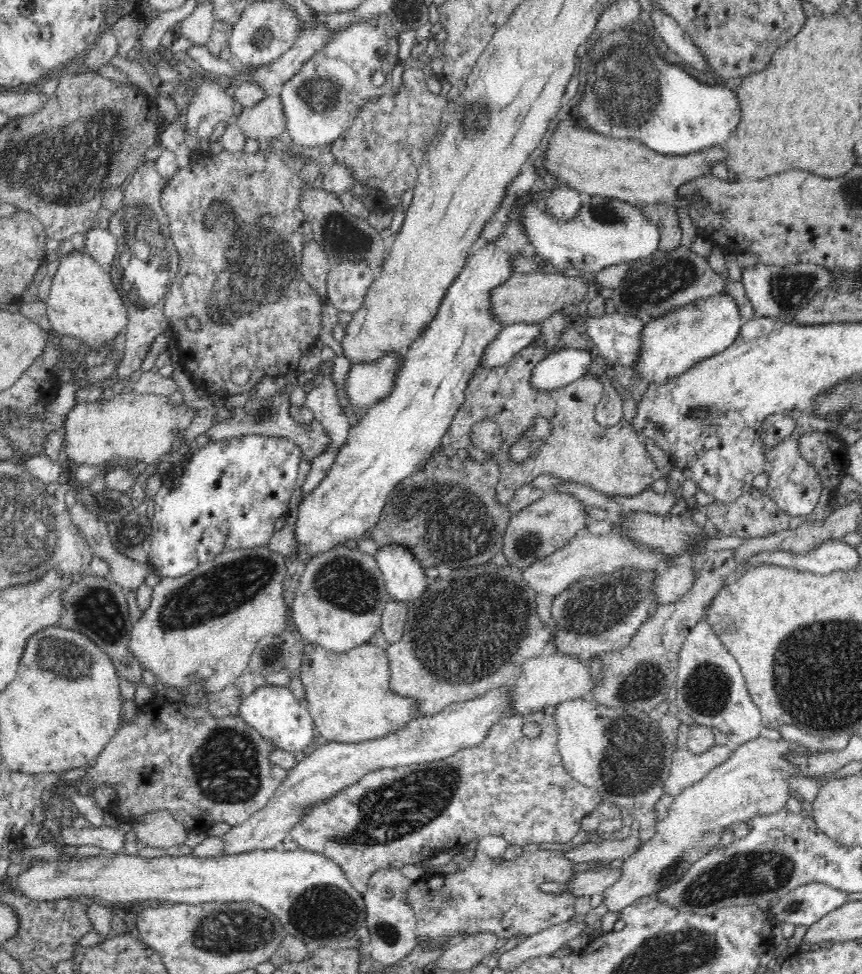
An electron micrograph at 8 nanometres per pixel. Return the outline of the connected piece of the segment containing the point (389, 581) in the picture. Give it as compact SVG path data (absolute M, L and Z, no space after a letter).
M392 543L380 547L373 557L392 599L408 604L424 594L427 576L409 549Z

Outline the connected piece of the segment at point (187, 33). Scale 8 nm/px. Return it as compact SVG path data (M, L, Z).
M202 1L188 17L179 22L179 32L194 45L203 46L211 38L214 24L212 3Z

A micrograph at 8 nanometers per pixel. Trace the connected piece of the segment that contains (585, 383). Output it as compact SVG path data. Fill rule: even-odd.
M573 327L564 328L558 342L554 347L546 347L537 341L531 345L521 348L510 362L495 366L484 367L476 372L468 382L468 388L464 392L464 404L458 408L454 414L454 420L450 422L447 434L442 438L441 449L446 456L454 456L460 448L465 448L469 452L471 459L478 462L492 460L499 466L500 476L496 482L496 498L500 503L508 503L510 497L518 487L523 487L525 483L531 483L534 478L540 478L542 474L549 474L562 480L579 482L588 485L598 492L602 492L608 497L629 497L640 494L650 485L656 486L656 480L662 478L662 473L650 455L644 449L646 440L641 434L637 434L627 422L619 422L614 426L604 427L594 419L594 411L597 403L602 400L604 394L604 384L600 382L600 377L587 374L581 379L571 382L568 386L555 388L554 390L538 390L530 385L530 374L535 363L540 362L549 354L553 353L553 348L572 348L585 350L587 347L587 333L580 334ZM543 416L551 425L550 438L548 442L539 448L534 454L529 454L523 461L512 461L508 456L510 446L514 446L519 439L534 426L534 418Z

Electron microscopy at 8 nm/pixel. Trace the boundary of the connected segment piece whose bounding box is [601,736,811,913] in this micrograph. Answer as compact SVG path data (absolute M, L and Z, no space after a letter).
M758 736L748 740L734 746L728 760L696 780L692 787L668 799L667 816L656 823L654 836L633 855L623 859L620 878L601 893L604 906L610 912L620 913L639 898L655 896L656 892L678 882L696 860L718 846L724 828L732 829L734 824L746 823L758 814L764 816L785 810L791 797L788 794L790 780L793 776L803 776L801 770L786 759L788 750L795 750L797 754L811 752L782 738L771 741Z

